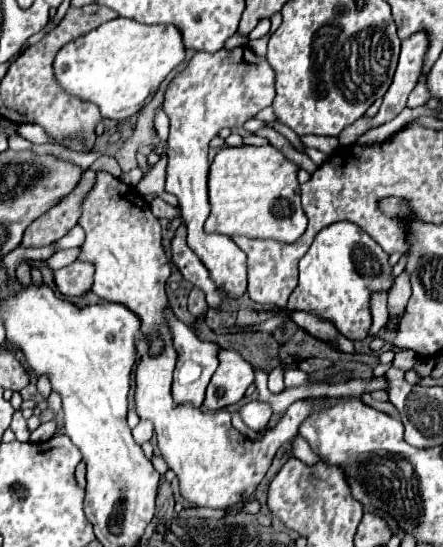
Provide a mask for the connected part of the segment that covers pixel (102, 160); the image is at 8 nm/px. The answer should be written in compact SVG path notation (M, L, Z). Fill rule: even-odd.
M101 155L89 169L91 169L91 171L101 171L101 169L105 169L105 171L109 171L109 173L115 173L117 177L121 175L119 163L117 163L113 157L109 157L109 155Z

